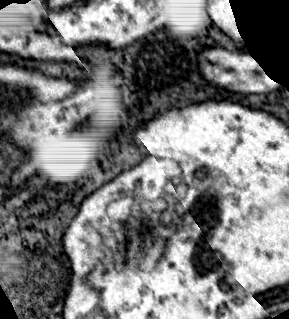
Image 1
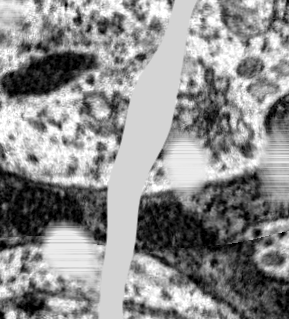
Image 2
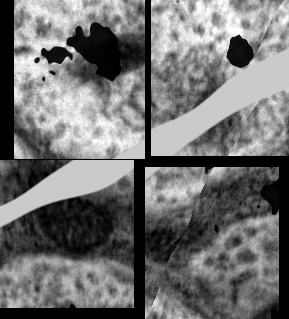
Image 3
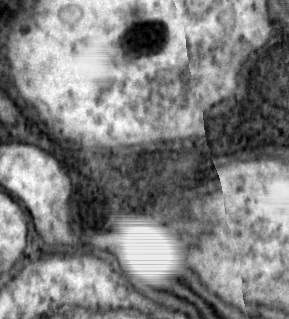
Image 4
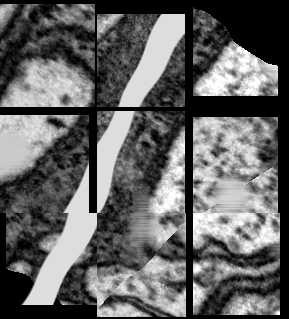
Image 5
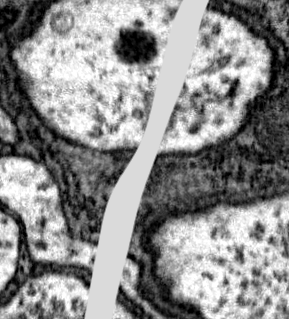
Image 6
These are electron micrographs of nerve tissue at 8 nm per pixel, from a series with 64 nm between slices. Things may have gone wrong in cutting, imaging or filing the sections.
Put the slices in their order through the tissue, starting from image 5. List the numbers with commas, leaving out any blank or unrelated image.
5, 6, 4, 1, 3, 2

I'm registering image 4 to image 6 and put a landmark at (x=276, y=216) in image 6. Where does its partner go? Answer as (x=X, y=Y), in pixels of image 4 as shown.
(x=257, y=165)

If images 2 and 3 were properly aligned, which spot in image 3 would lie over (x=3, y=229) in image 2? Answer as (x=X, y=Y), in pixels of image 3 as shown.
(x=28, y=229)

